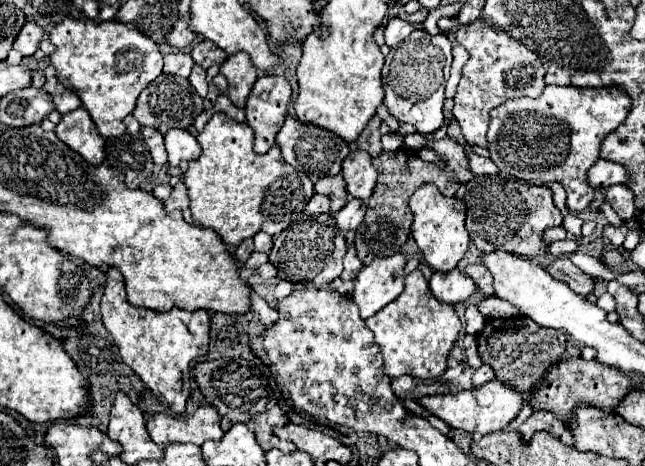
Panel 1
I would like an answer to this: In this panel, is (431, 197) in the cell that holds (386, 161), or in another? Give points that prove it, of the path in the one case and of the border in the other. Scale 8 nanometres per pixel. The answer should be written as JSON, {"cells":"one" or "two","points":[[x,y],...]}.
{"cells":"two","points":[[410,237],[413,215],[409,208],[409,200],[411,199],[411,196],[421,186],[424,186],[428,183],[433,183],[445,196],[455,196]]}

